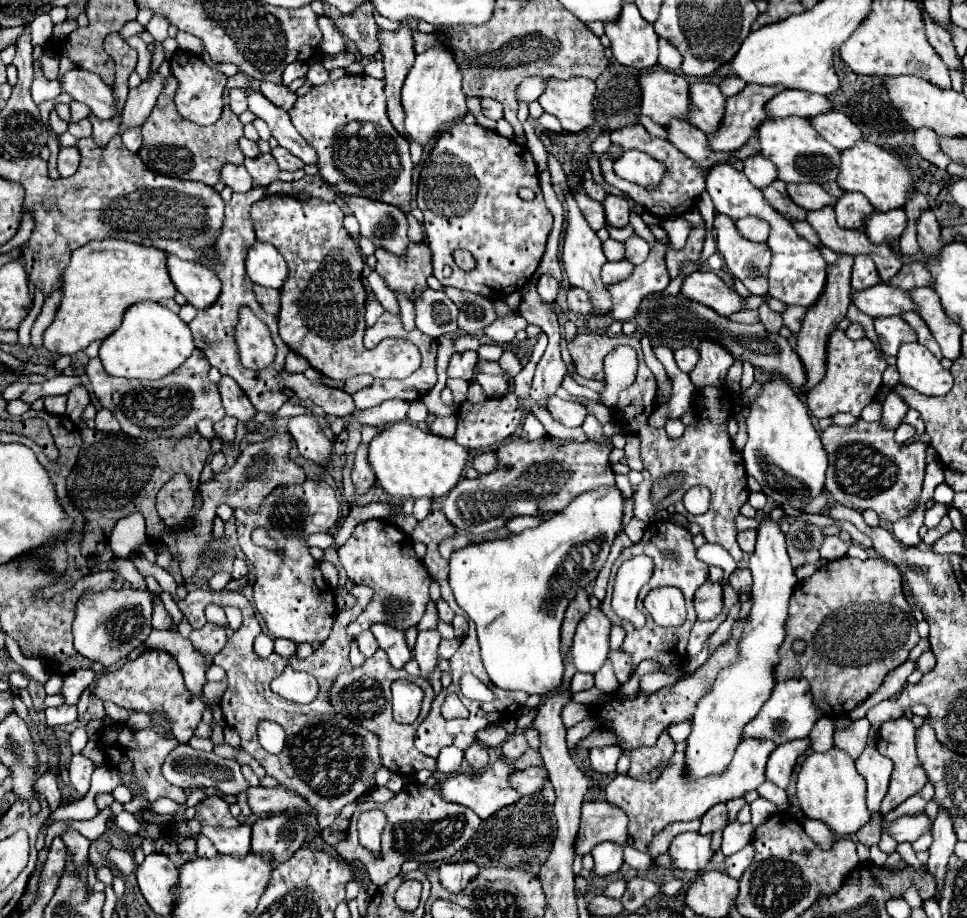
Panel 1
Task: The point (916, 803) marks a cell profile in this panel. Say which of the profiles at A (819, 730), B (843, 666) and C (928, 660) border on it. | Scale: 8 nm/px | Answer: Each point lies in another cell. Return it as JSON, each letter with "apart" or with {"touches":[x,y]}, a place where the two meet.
{"A":"apart","B":"apart","C":"apart"}

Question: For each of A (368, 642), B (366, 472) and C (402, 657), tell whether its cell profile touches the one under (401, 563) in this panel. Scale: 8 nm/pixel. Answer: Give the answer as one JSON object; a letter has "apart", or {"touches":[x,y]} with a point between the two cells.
{"A":{"touches":[361,632]},"B":"apart","C":{"touches":[388,626]}}

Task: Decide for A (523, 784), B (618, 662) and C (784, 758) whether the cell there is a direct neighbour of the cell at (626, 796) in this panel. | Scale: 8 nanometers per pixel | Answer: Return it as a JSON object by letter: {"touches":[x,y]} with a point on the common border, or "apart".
{"A":"apart","B":"apart","C":{"touches":[767,761]}}

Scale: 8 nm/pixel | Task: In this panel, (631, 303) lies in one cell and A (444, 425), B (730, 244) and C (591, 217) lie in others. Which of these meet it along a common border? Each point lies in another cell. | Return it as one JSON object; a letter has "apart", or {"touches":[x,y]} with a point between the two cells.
{"A":"apart","B":"apart","C":"apart"}

